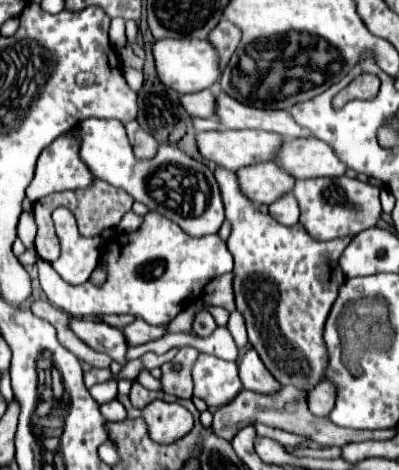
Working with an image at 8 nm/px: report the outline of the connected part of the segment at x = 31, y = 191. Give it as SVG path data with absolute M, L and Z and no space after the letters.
M66 133L42 151L42 155L38 157L34 179L26 191L26 197L30 201L38 201L44 195L56 191L88 187L92 183L94 177L80 161L78 147L80 141Z

